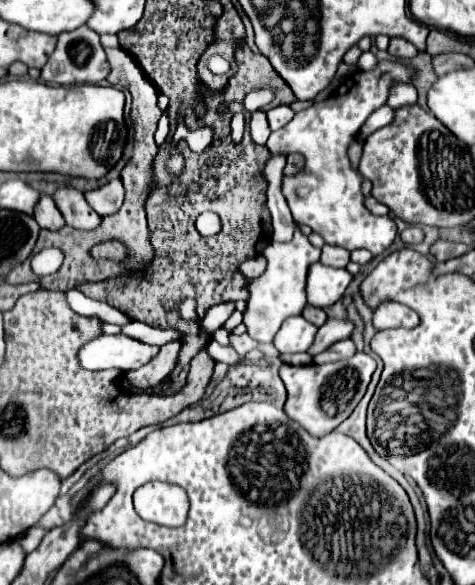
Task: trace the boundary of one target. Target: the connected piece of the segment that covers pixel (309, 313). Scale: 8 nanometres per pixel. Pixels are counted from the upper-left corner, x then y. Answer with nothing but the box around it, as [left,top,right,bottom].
[302,306,326,326]

